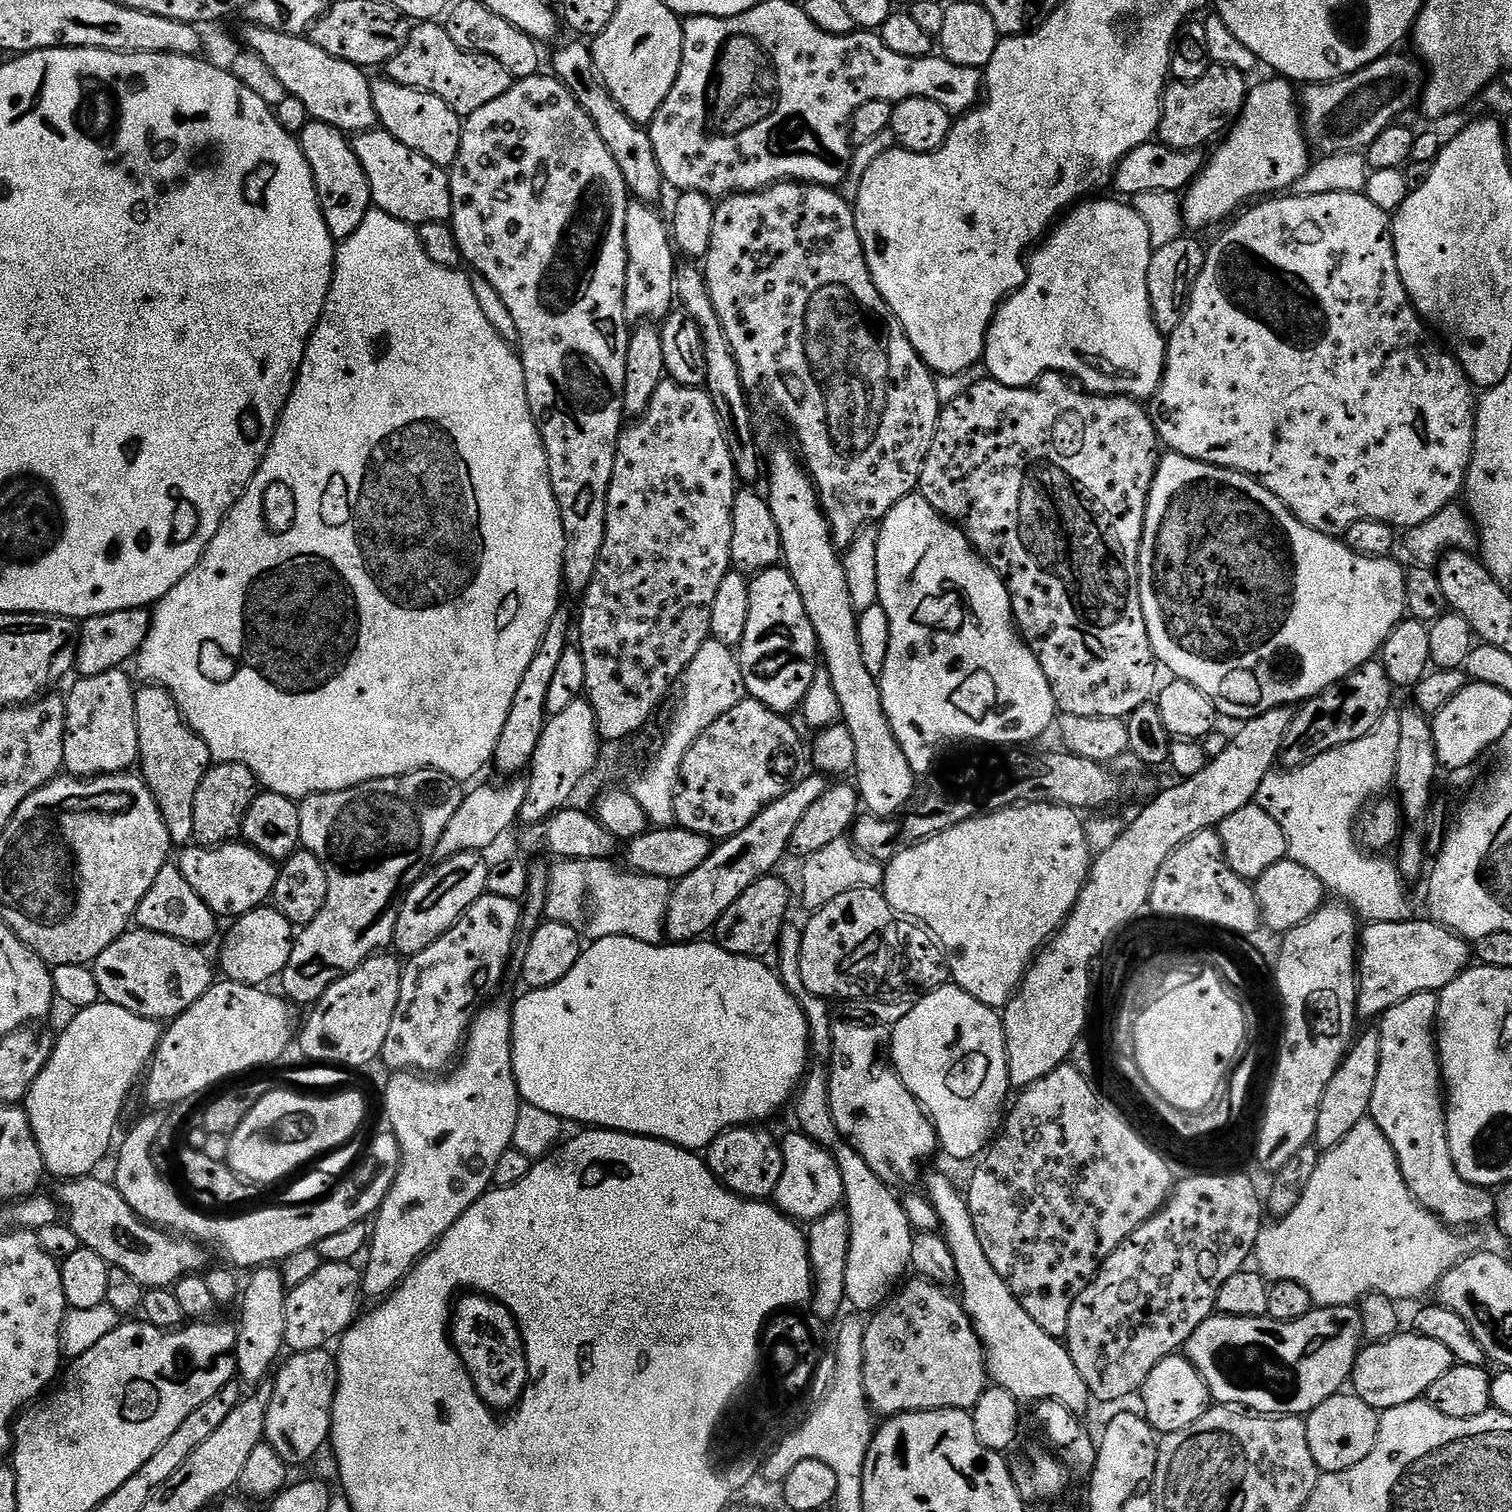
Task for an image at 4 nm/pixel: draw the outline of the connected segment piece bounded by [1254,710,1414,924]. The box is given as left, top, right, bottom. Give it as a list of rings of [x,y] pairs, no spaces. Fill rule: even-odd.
[[[1390,710],[1382,722],[1370,730],[1370,734],[1362,734],[1362,738],[1343,750],[1318,754],[1318,758],[1295,770],[1272,771],[1262,786],[1258,786],[1254,801],[1262,810],[1266,810],[1266,814],[1270,814],[1270,818],[1274,818],[1274,822],[1278,822],[1278,826],[1282,826],[1282,834],[1289,837],[1293,835],[1292,828],[1324,828],[1328,820],[1332,823],[1328,828],[1328,844],[1320,844],[1313,850],[1312,856],[1316,861],[1311,861],[1310,866],[1324,879],[1325,889],[1336,888],[1340,895],[1337,897],[1346,898],[1357,913],[1366,912],[1365,919],[1373,924],[1413,919],[1412,904],[1408,901],[1409,885],[1391,859],[1383,860],[1385,857],[1380,854],[1366,854],[1365,849],[1358,846],[1357,837],[1340,832],[1336,823],[1339,820],[1344,824],[1351,820],[1353,823],[1366,802],[1393,787],[1400,737],[1399,721],[1400,712]]]

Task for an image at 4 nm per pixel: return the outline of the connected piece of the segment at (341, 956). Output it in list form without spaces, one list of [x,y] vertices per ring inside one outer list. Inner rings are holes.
[[[423,768],[405,776],[371,780],[370,782],[359,784],[346,790],[317,792],[315,796],[304,797],[300,804],[300,843],[307,851],[314,853],[324,863],[328,893],[326,894],[326,902],[322,906],[318,918],[314,918],[314,922],[303,925],[295,933],[293,949],[290,952],[290,960],[282,973],[282,981],[284,980],[283,995],[293,1005],[299,1006],[299,1004],[305,1004],[305,1006],[311,1006],[315,1004],[320,999],[320,995],[334,982],[338,982],[343,976],[350,974],[355,968],[365,964],[371,956],[377,955],[381,950],[387,949],[384,947],[389,947],[392,944],[394,926],[398,922],[398,914],[400,913],[396,903],[398,897],[401,895],[402,889],[405,887],[404,880],[408,880],[407,882],[415,881],[417,878],[423,876],[429,865],[433,863],[434,857],[436,856],[438,838],[442,838],[442,834],[446,834],[446,826],[450,826],[450,818],[454,818],[454,814],[458,814],[458,806],[464,801],[466,792],[465,789],[462,790],[460,788],[463,788],[461,781],[450,778],[433,768]]]

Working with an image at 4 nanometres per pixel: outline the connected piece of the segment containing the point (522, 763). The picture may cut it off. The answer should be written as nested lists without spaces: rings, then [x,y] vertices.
[[[561,606],[550,618],[550,626],[546,626],[546,634],[542,634],[542,642],[538,642],[538,654],[534,654],[534,662],[522,674],[522,682],[518,682],[518,691],[514,694],[514,702],[510,706],[510,714],[506,714],[506,726],[502,726],[502,734],[498,738],[498,746],[494,757],[494,768],[505,772],[505,777],[512,778],[523,773],[534,758],[534,750],[538,746],[538,738],[542,734],[548,711],[546,698],[550,691],[550,682],[561,660],[562,654],[570,646],[568,631],[574,628],[574,612],[568,606]]]

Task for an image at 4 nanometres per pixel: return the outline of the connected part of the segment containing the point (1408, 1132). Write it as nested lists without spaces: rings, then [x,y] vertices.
[[[1434,992],[1410,994],[1398,1002],[1378,1020],[1380,1034],[1380,1061],[1378,1078],[1374,1082],[1374,1094],[1368,1107],[1370,1119],[1386,1134],[1390,1146],[1400,1163],[1402,1178],[1410,1194],[1426,1210],[1430,1210],[1443,1224],[1453,1230],[1465,1230],[1475,1224],[1484,1224],[1496,1215],[1496,1201],[1486,1188],[1466,1182],[1454,1166],[1454,1158],[1448,1145],[1448,1117],[1446,1115],[1446,1092],[1442,1087],[1440,1058],[1436,1051],[1436,1015],[1439,995]]]

